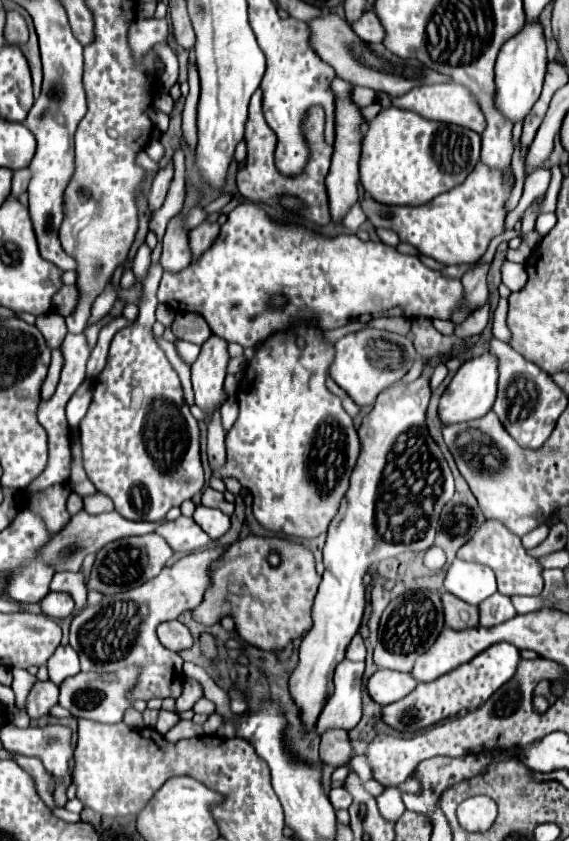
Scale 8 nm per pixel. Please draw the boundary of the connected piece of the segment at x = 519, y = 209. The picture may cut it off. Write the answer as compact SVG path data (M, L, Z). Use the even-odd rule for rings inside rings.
M542 169L532 173L524 183L523 193L518 206L507 214L504 231L514 229L519 217L540 195L544 195L551 180L549 169Z

